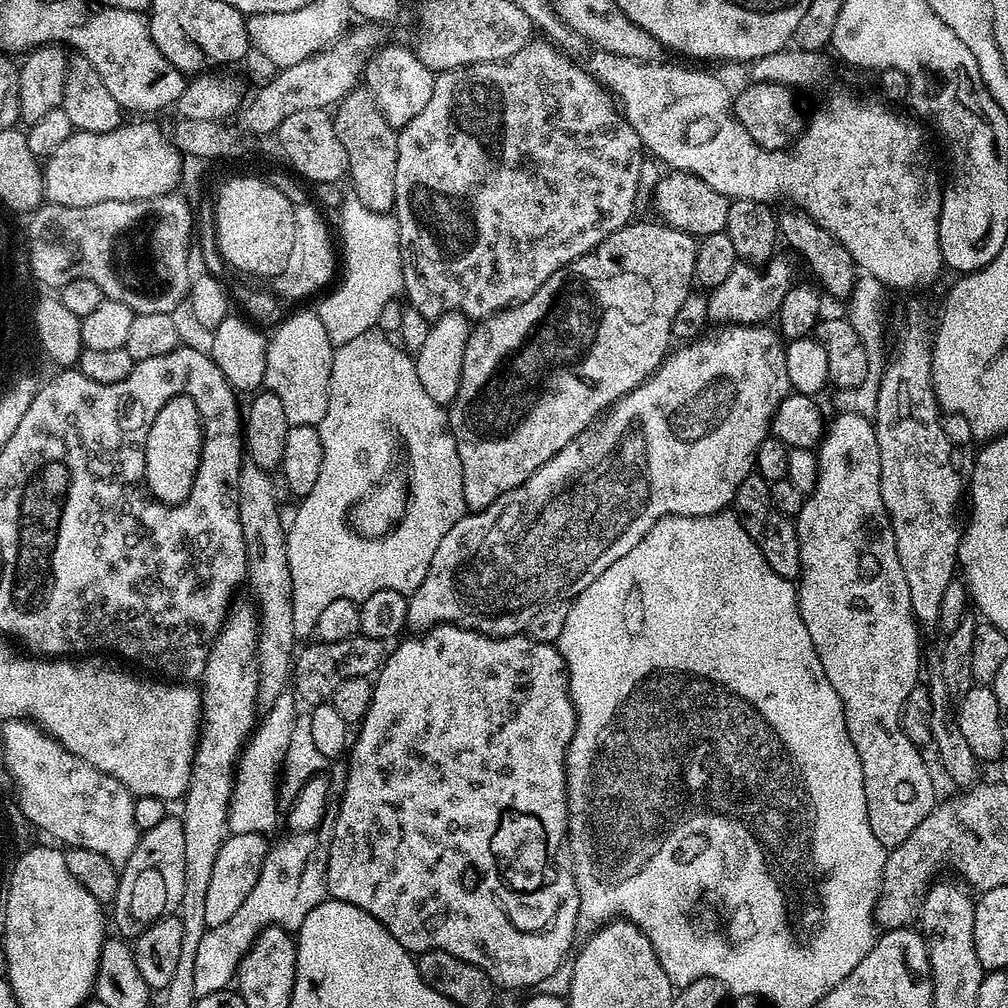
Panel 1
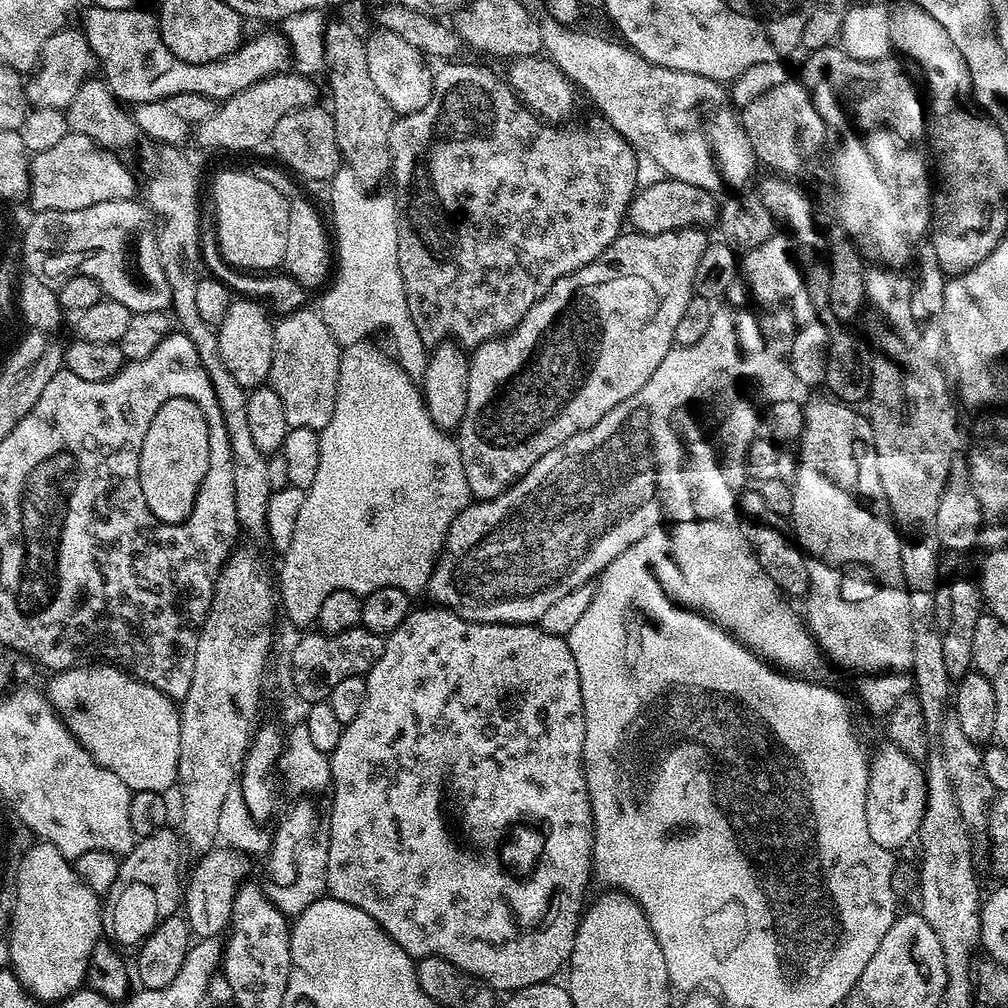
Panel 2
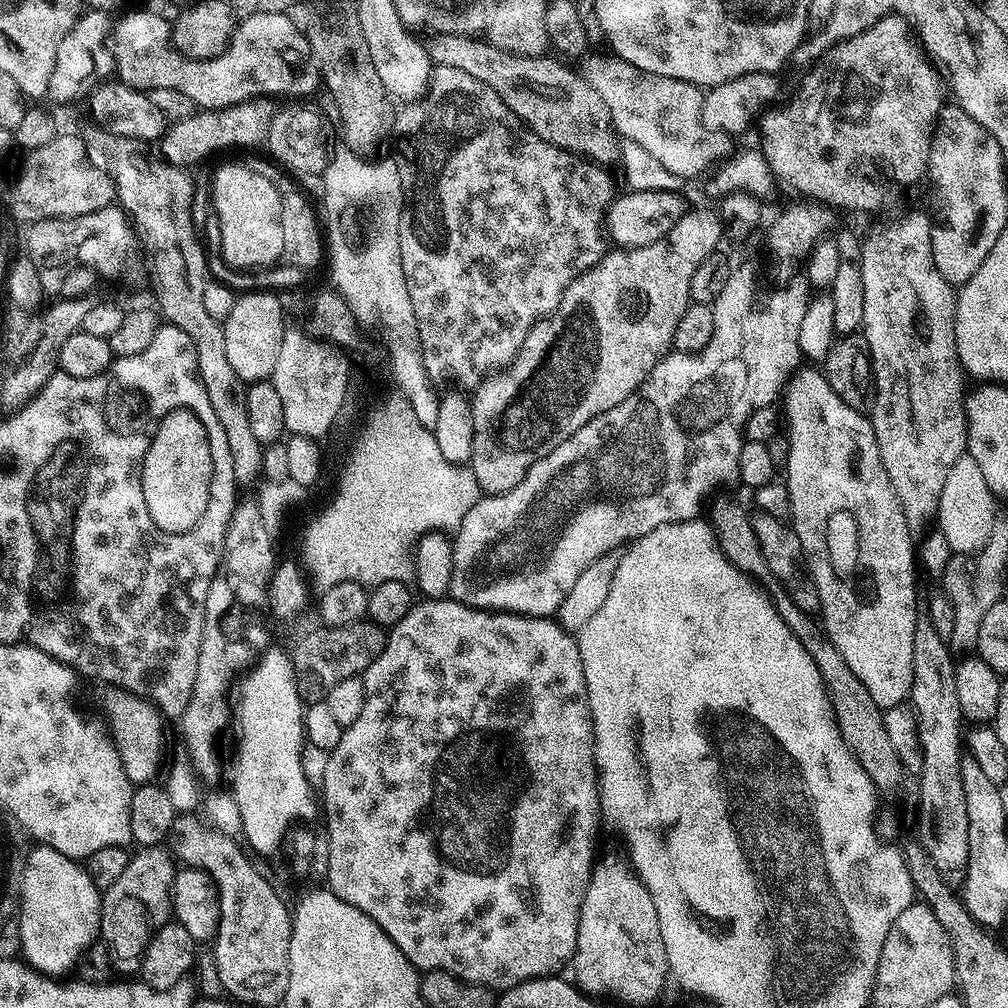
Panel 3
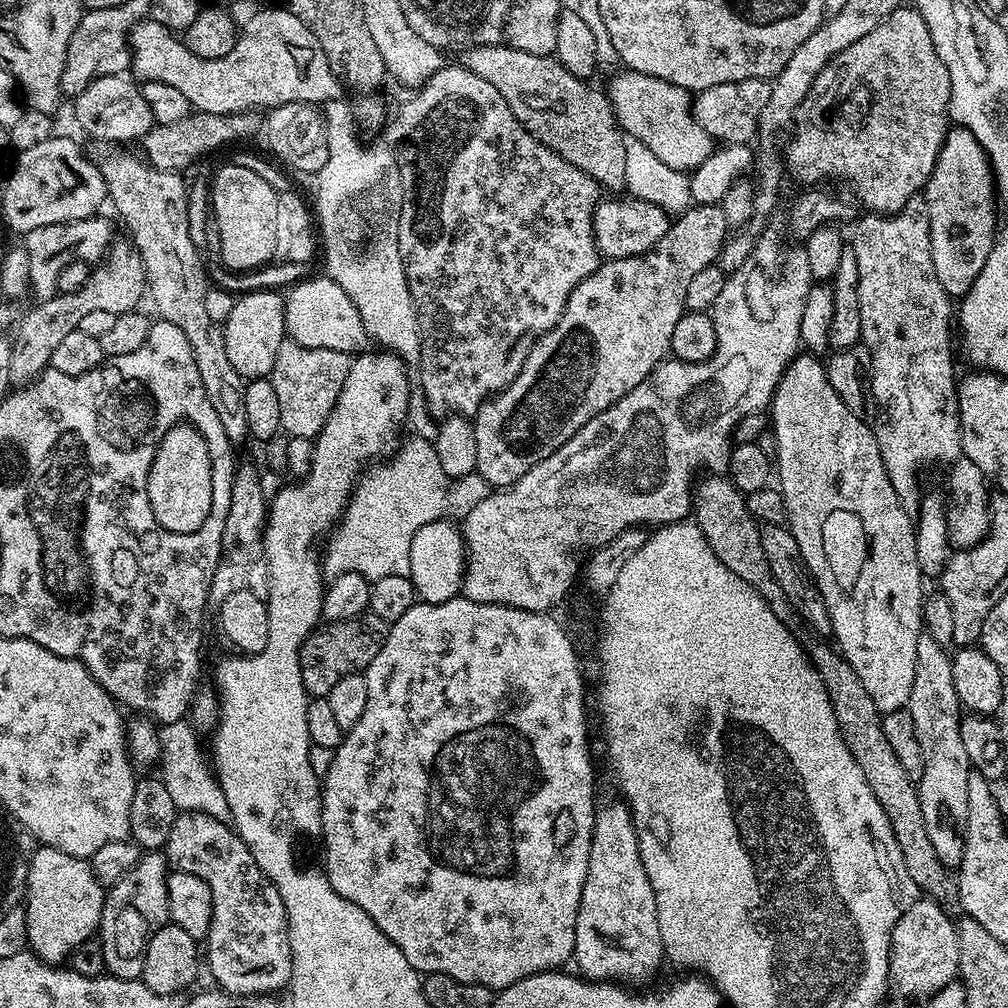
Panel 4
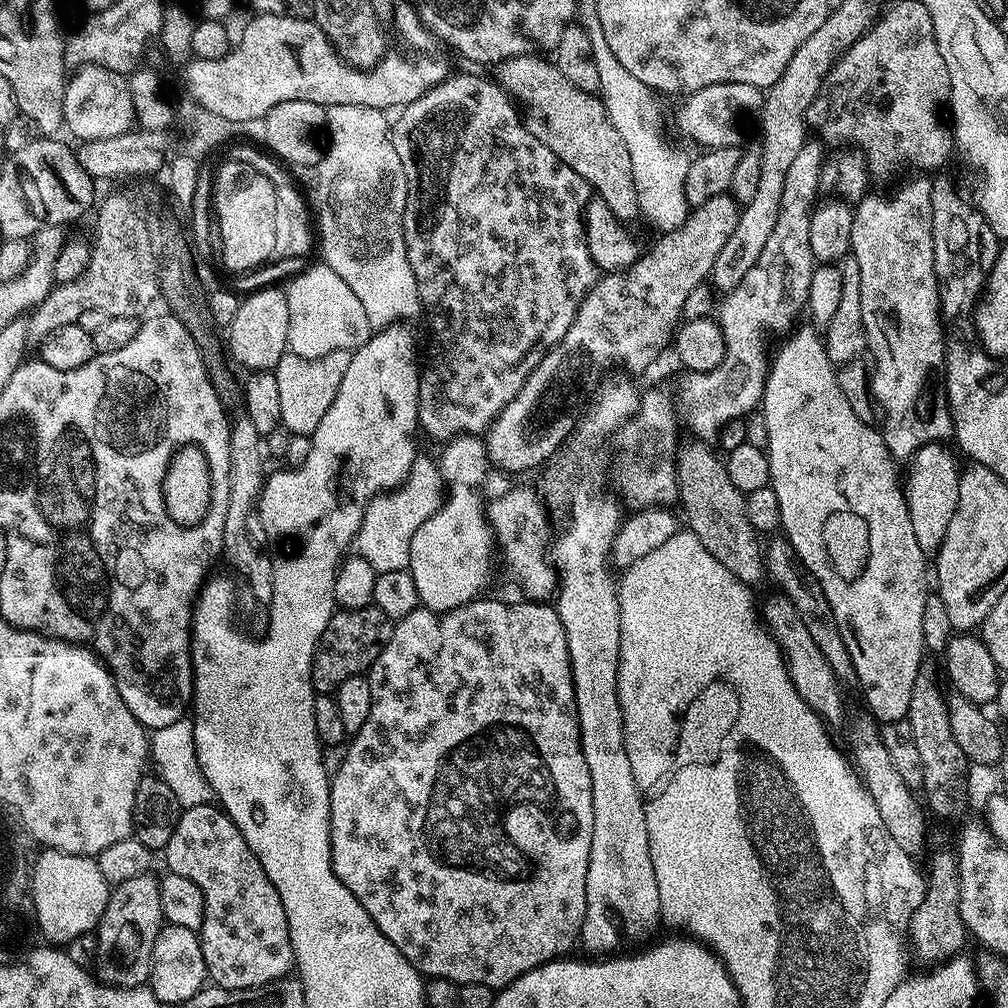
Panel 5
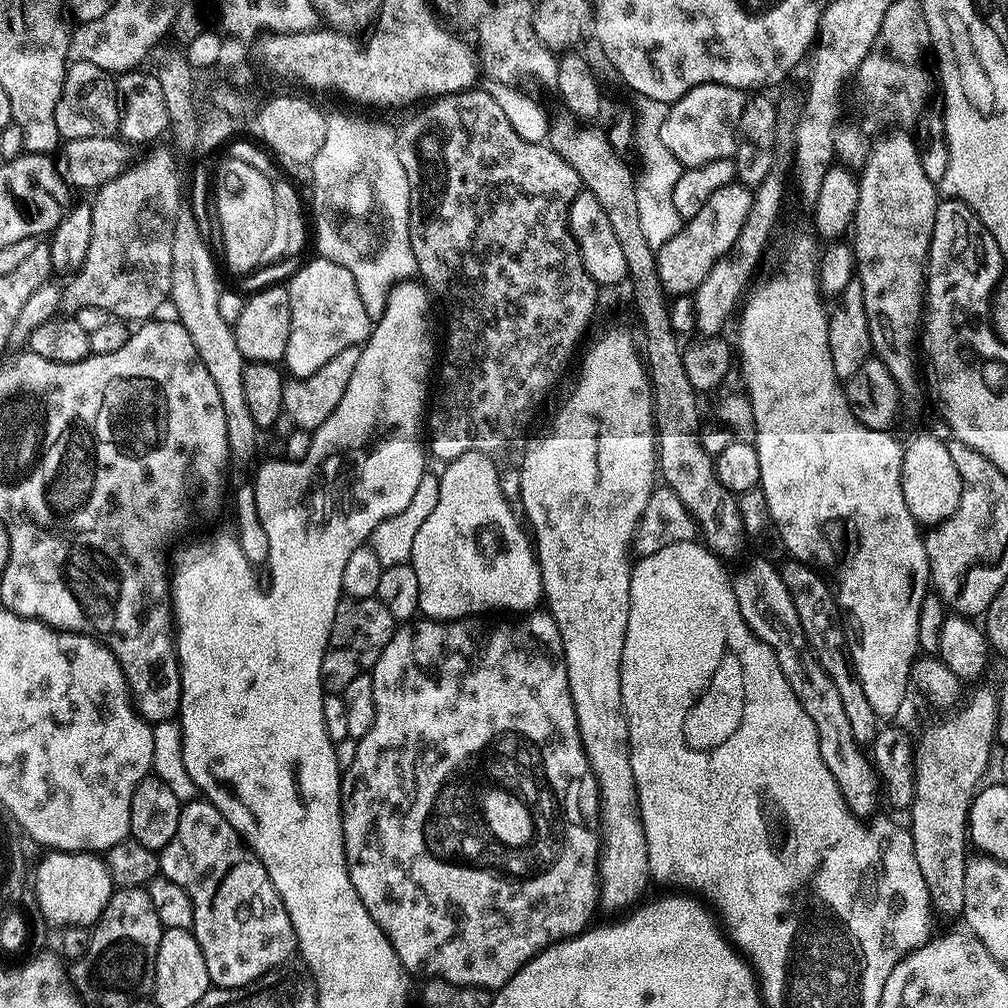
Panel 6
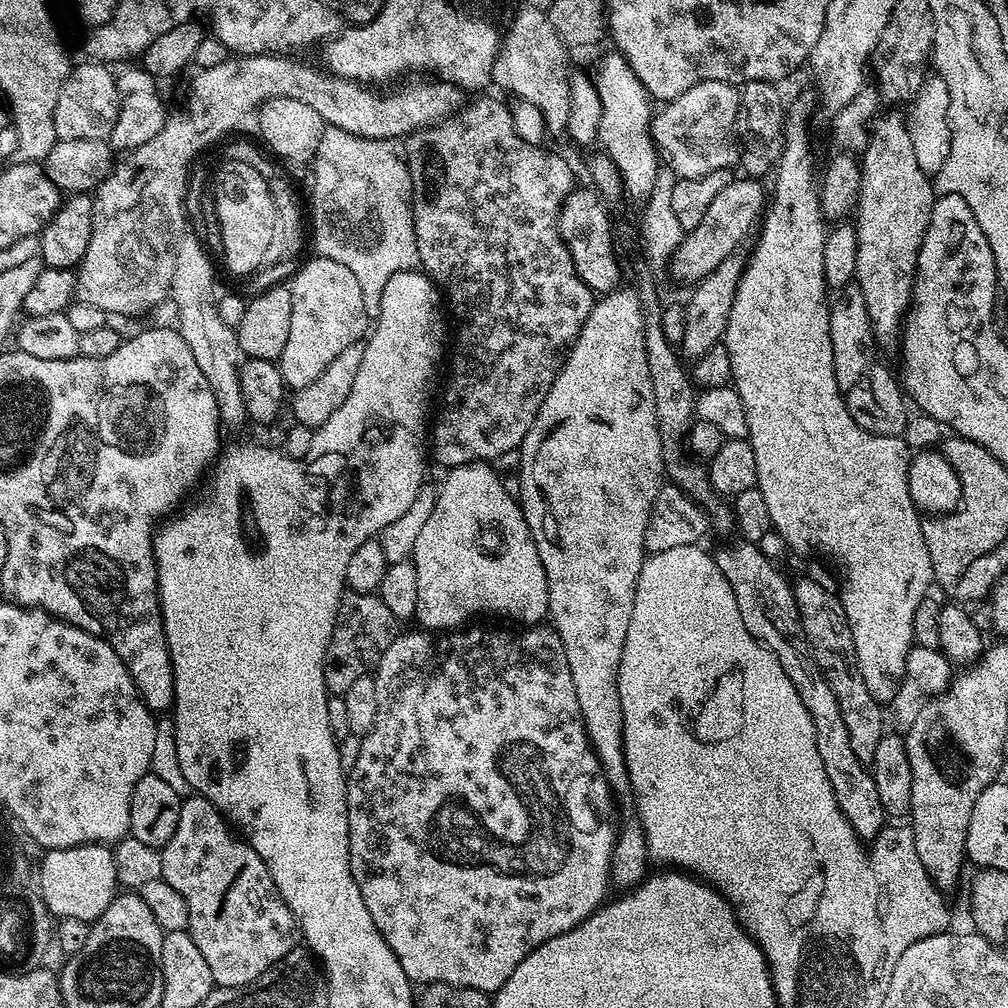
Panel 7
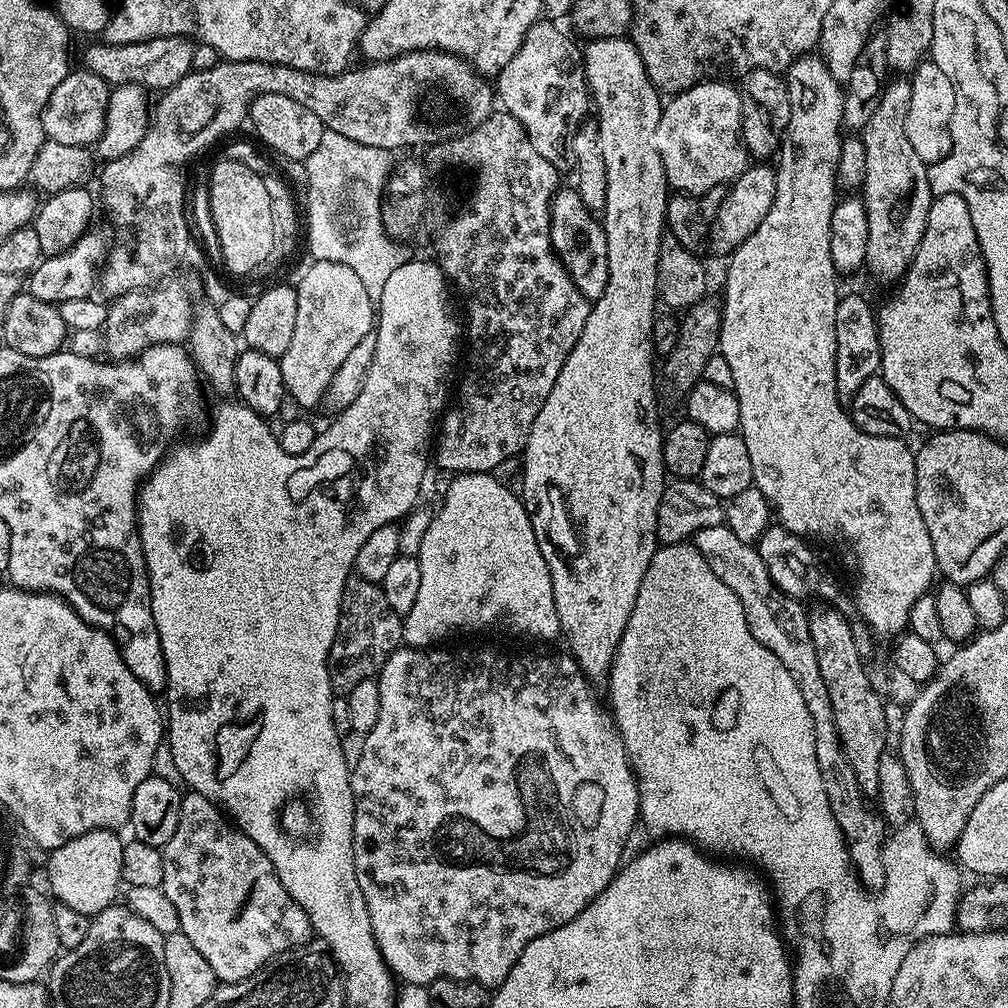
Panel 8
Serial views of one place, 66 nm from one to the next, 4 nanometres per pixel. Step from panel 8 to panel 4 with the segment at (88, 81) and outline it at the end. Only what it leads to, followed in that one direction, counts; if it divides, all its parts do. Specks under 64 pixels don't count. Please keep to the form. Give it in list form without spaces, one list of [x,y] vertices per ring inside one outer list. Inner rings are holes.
[[[124,74],[97,76],[90,82],[90,86],[86,86],[86,90],[75,97],[73,104],[81,128],[86,135],[93,136],[93,141],[96,142],[121,146],[127,145],[127,140],[140,142],[154,127],[150,106],[146,106],[146,98],[142,98],[140,93],[140,84]]]

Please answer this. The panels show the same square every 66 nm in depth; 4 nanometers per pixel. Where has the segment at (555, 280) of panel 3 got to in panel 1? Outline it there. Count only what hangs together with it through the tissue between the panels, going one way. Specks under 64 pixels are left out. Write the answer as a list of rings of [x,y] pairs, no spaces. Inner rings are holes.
[[[533,38],[529,40],[526,46],[522,46],[522,50],[518,50],[518,54],[514,54],[506,61],[494,64],[468,64],[465,68],[455,68],[449,72],[441,72],[436,76],[434,94],[430,94],[430,102],[426,102],[425,108],[415,118],[410,118],[410,122],[406,122],[404,128],[397,131],[398,162],[394,170],[394,190],[396,191],[394,215],[398,226],[398,234],[400,235],[400,261],[402,262],[402,274],[404,275],[402,292],[405,297],[408,295],[408,300],[412,303],[413,310],[416,311],[413,313],[417,317],[431,322],[444,315],[445,312],[460,312],[468,317],[469,321],[479,322],[487,316],[492,316],[495,312],[501,312],[503,308],[511,308],[514,304],[521,304],[523,300],[530,298],[530,294],[534,294],[538,290],[538,286],[542,286],[542,282],[546,282],[546,278],[550,278],[550,274],[554,274],[562,266],[574,262],[579,256],[584,256],[587,252],[594,251],[603,240],[610,238],[610,234],[622,230],[622,226],[626,226],[633,219],[632,211],[636,208],[636,196],[639,197],[641,195],[640,171],[642,170],[642,162],[646,158],[645,153],[642,151],[640,139],[634,134],[634,130],[628,120],[624,119],[623,111],[616,97],[596,79],[593,73],[588,71],[583,63],[575,64],[568,56],[571,55],[567,51],[561,50],[551,40]]]

